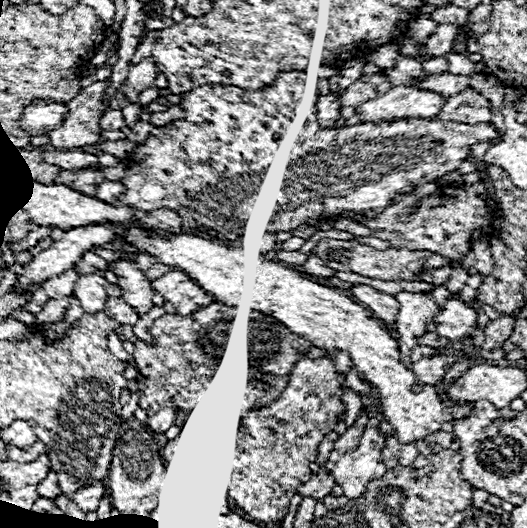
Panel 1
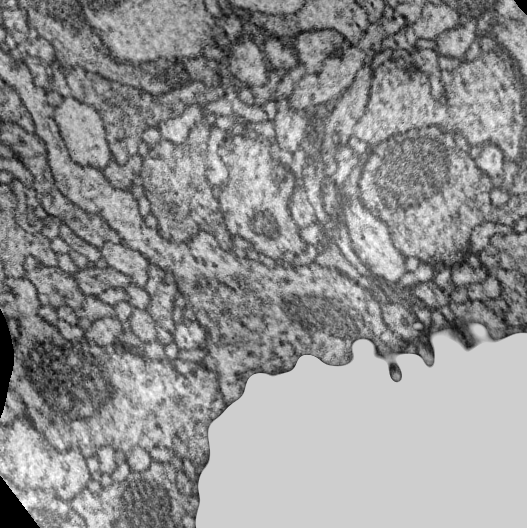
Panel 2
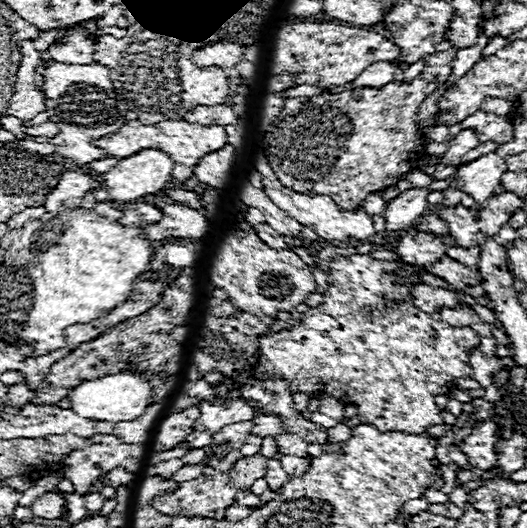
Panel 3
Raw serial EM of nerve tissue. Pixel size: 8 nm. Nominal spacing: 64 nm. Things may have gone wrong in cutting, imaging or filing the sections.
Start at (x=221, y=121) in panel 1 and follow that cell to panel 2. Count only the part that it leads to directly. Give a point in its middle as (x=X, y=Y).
(x=291, y=336)

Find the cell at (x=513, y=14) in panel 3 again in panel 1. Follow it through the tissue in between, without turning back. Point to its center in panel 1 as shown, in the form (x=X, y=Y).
(x=19, y=433)

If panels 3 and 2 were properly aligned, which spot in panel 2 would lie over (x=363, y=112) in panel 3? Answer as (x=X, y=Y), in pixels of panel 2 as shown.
(x=459, y=184)

